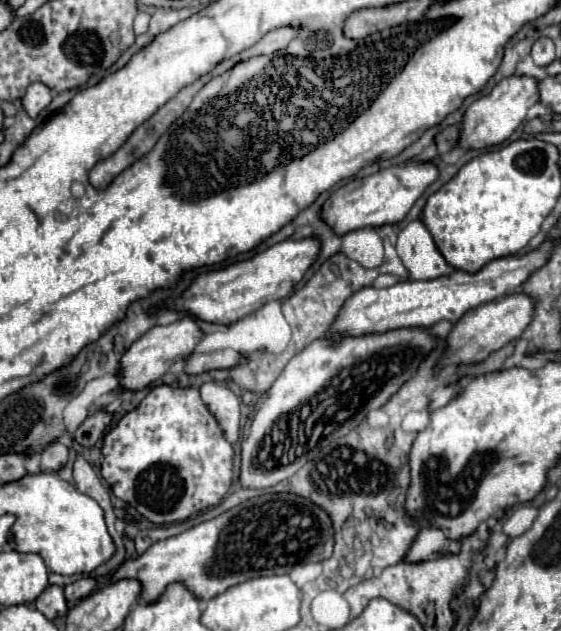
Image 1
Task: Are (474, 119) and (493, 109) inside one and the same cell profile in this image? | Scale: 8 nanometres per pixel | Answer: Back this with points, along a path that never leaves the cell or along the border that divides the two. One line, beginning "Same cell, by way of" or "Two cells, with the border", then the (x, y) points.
Same cell, by way of (482, 110)

